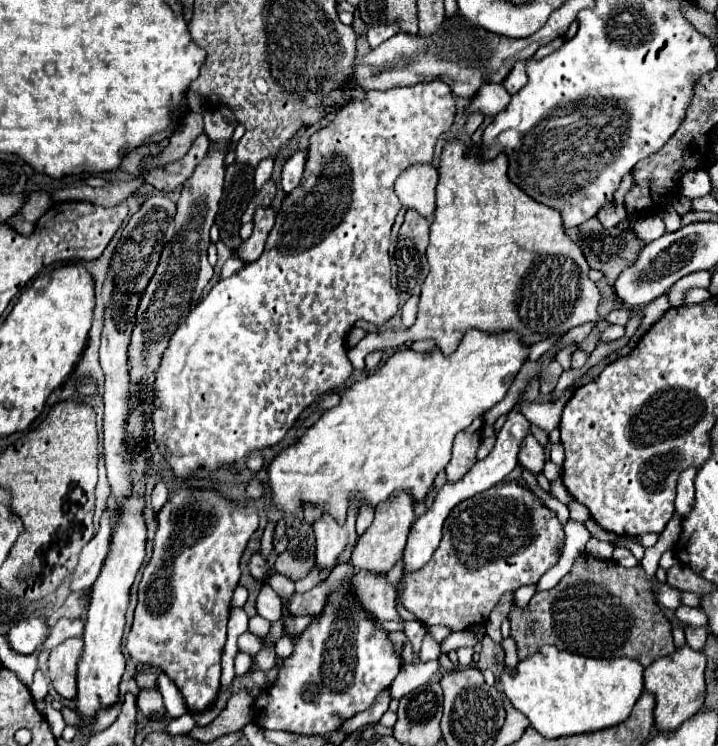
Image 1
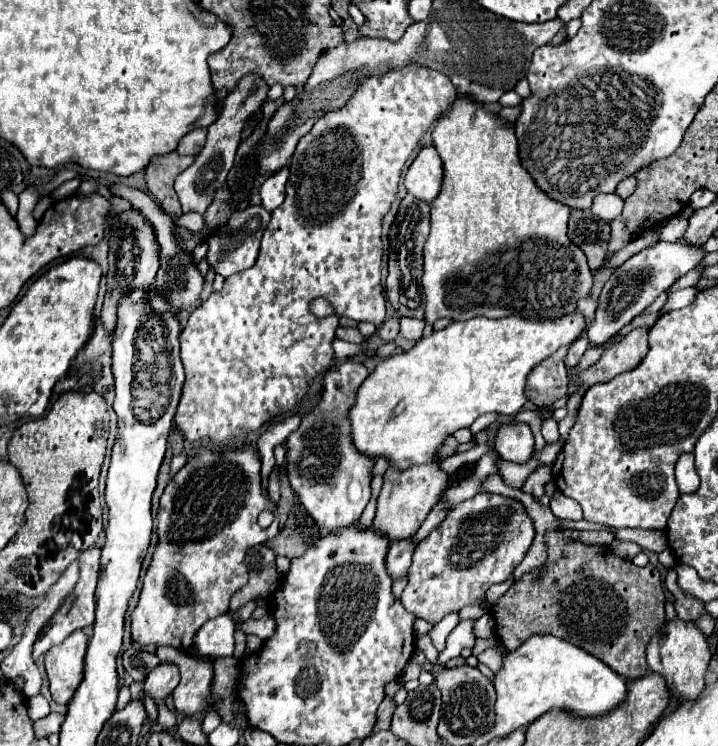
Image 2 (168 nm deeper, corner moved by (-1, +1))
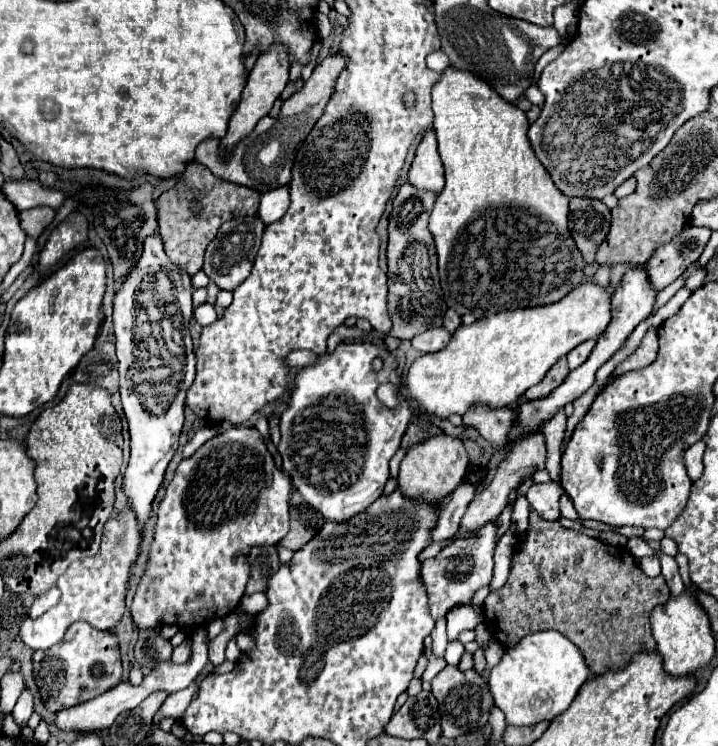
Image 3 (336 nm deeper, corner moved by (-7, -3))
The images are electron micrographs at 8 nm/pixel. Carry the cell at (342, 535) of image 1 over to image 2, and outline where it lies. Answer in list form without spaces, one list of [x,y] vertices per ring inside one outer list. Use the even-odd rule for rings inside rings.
[[[346,360],[344,364],[332,368],[322,382],[324,384],[322,402],[312,412],[304,414],[300,428],[296,432],[292,432],[286,440],[290,486],[300,496],[306,512],[316,520],[322,534],[330,534],[340,528],[354,526],[360,520],[360,516],[370,500],[370,470],[372,470],[374,462],[356,452],[356,448],[350,442],[350,428],[348,428],[348,420],[346,420],[346,410],[352,406],[354,394],[366,376],[368,376],[366,368],[354,360]]]

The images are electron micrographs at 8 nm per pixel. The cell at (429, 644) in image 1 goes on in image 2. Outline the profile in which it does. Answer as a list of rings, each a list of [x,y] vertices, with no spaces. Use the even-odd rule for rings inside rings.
[[[452,612],[452,614],[444,616],[444,620],[442,620],[442,622],[434,624],[434,626],[432,626],[432,630],[428,632],[428,636],[430,636],[430,640],[432,640],[432,644],[436,646],[436,650],[438,650],[438,652],[442,652],[442,650],[444,650],[444,646],[446,646],[446,638],[448,638],[448,634],[454,630],[454,626],[456,626],[456,624],[458,624],[458,614],[456,614],[456,612]]]

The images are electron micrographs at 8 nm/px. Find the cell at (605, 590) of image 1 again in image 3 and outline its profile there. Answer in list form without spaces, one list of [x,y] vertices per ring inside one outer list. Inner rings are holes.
[[[530,510],[530,524],[526,538],[518,540],[514,546],[514,556],[510,562],[510,576],[500,590],[494,590],[484,600],[484,620],[486,628],[504,648],[514,648],[526,634],[540,630],[556,630],[566,634],[570,642],[582,650],[586,664],[594,674],[606,670],[618,670],[636,652],[654,652],[656,642],[650,630],[650,612],[670,598],[670,588],[662,576],[650,578],[638,566],[636,558],[628,548],[610,546],[598,538],[568,530],[558,522],[546,522]]]

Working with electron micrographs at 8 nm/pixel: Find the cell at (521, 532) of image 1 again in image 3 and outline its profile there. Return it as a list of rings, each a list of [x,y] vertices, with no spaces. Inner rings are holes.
[[[490,522],[482,530],[478,530],[478,536],[454,540],[450,542],[436,558],[428,558],[422,562],[422,580],[428,590],[430,598],[430,612],[432,618],[446,616],[448,610],[454,606],[470,604],[472,594],[490,584],[492,580],[492,568],[494,568],[494,548],[496,548],[496,524]]]

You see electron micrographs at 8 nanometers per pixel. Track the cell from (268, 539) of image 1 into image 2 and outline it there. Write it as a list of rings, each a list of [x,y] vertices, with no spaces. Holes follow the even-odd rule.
[[[294,415],[281,421],[271,423],[257,440],[261,454],[261,485],[263,493],[268,497],[268,480],[275,466],[274,448],[283,444],[286,438],[296,431],[301,423],[301,417]]]

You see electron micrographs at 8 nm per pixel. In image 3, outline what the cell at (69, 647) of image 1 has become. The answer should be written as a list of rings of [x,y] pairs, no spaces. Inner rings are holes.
[[[74,622],[62,642],[54,644],[48,650],[36,650],[32,654],[32,670],[46,710],[58,712],[78,706],[122,682],[118,636],[114,632],[90,628],[86,622]]]

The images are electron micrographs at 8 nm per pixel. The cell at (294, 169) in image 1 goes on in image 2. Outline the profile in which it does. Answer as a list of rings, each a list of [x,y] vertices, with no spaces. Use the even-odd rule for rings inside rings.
[[[284,166],[262,184],[260,196],[262,196],[262,206],[266,210],[272,212],[284,202],[284,188],[286,188],[288,176],[290,176],[290,170],[288,170],[288,166]]]

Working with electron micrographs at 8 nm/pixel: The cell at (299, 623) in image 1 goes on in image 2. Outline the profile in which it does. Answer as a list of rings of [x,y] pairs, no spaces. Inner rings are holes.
[[[266,614],[266,616],[260,618],[260,620],[246,620],[242,628],[244,628],[246,634],[256,634],[256,636],[260,636],[262,640],[268,640],[268,638],[272,638],[274,632],[276,632],[276,620],[274,620],[274,616]]]

